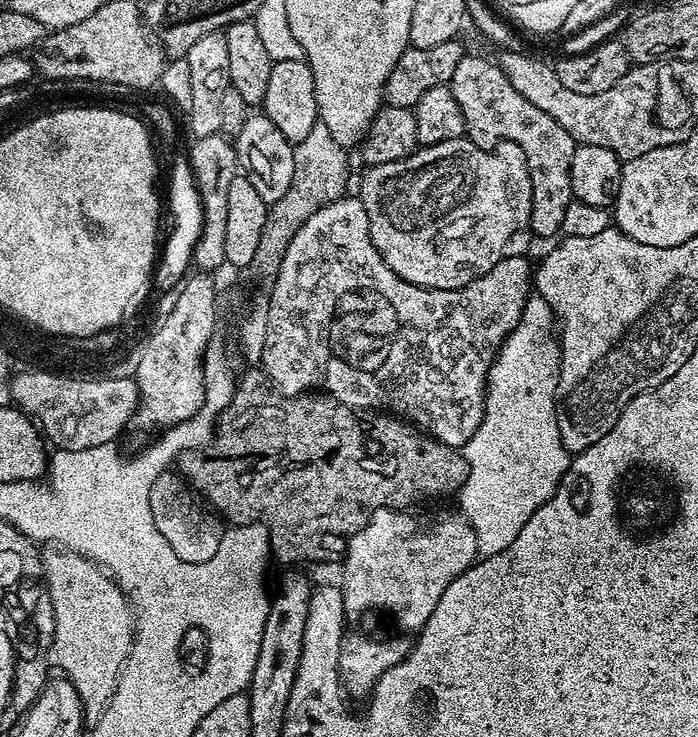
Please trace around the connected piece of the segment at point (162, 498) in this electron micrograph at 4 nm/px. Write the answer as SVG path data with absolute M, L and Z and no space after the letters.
M172 470L163 472L154 482L150 490L150 514L162 538L170 542L170 550L189 562L209 560L218 550L226 531L221 517L202 503L201 497L188 487L183 476Z

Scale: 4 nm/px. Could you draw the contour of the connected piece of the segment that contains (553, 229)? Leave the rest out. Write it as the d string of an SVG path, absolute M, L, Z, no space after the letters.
M466 54L454 70L450 87L462 110L467 139L480 149L491 149L502 141L512 141L522 146L532 183L532 235L536 238L557 235L566 206L570 206L574 199L570 182L570 166L578 147L574 137L566 134L566 130L562 130L562 126L558 126L550 114L526 102L495 59Z

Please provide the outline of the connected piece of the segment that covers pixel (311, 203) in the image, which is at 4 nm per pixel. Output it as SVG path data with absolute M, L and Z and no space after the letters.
M317 123L302 142L294 146L294 182L290 182L290 190L278 198L278 202L270 205L266 226L262 226L262 242L258 242L257 261L275 261L284 255L286 246L290 246L290 238L323 204L339 200L349 191L348 188L348 156L349 153L334 137L326 126Z

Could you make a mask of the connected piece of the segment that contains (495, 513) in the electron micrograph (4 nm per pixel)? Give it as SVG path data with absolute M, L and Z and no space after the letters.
M533 294L529 296L526 302L524 313L518 322L518 326L505 338L504 345L500 347L500 351L496 353L496 358L490 366L488 386L484 393L484 417L474 434L474 438L470 438L470 442L466 442L462 449L468 463L468 477L458 493L458 501L460 500L459 511L467 518L474 530L476 550L481 557L493 556L502 550L506 550L510 546L510 542L514 542L514 538L518 538L518 530L522 530L522 526L526 526L526 522L530 522L530 514L534 514L534 510L538 510L538 506L545 504L555 494L556 487L560 485L560 479L566 474L570 463L570 453L562 442L562 434L558 430L558 418L556 417L556 387L559 381L560 342L557 333L554 331L552 307L539 294Z

